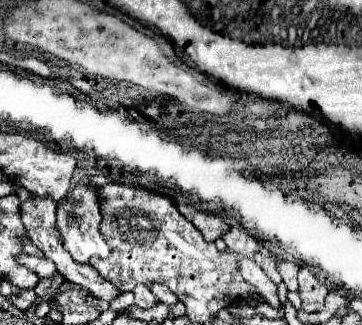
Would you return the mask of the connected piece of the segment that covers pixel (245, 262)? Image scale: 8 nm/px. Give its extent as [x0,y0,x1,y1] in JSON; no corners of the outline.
[239,259,281,307]

